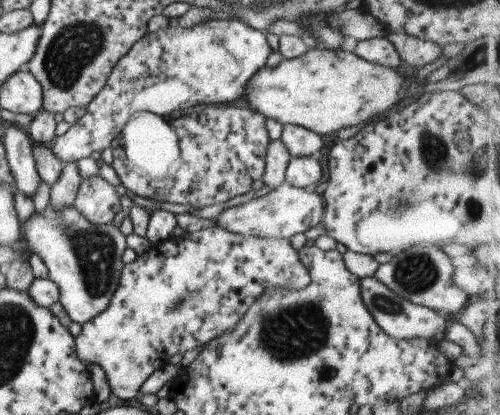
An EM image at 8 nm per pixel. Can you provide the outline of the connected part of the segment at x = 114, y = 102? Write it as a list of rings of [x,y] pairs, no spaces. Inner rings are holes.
[[[211,18],[204,24],[189,28],[167,25],[165,29],[146,33],[131,50],[113,67],[107,84],[101,92],[86,106],[85,113],[67,132],[56,137],[51,143],[52,151],[66,162],[90,157],[93,152],[102,152],[111,146],[115,138],[120,137],[125,123],[140,112],[149,111],[168,118],[175,110],[187,110],[195,104],[231,104],[244,98],[247,81],[250,81],[261,67],[265,66],[267,56],[274,44],[267,41],[266,32],[251,28],[237,19]]]

